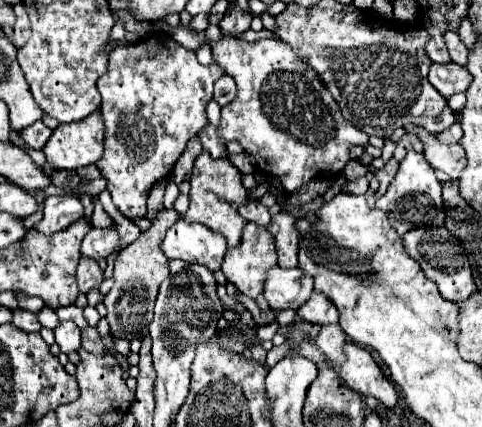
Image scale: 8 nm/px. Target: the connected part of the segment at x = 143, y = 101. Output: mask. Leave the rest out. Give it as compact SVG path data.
M162 33L162 35L152 35L152 37L148 37L148 39L142 39L142 41L134 43L134 45L116 45L116 47L110 51L110 55L108 55L108 71L98 79L98 91L100 91L100 95L102 95L100 113L102 113L102 117L104 117L106 131L104 131L104 155L102 155L102 159L98 159L96 167L100 169L100 175L102 175L102 177L106 179L106 183L108 183L108 185L106 185L106 191L110 193L114 205L120 209L120 213L122 213L124 217L132 219L132 217L144 217L144 215L146 215L146 199L148 199L148 193L150 193L152 185L172 173L172 169L174 169L178 157L180 157L180 155L184 153L184 149L186 149L188 139L194 137L196 133L200 133L200 129L208 125L206 105L212 101L212 87L214 87L214 81L216 81L218 77L222 77L222 75L224 75L222 69L216 67L214 63L212 63L210 67L200 65L198 59L196 59L196 53L186 51L180 43L174 43L174 39L170 39L170 35L166 35L166 33Z

